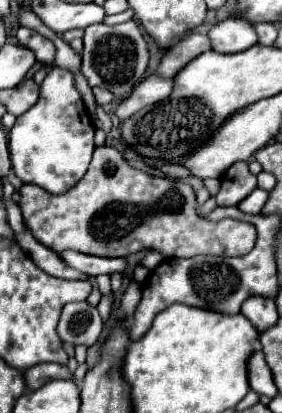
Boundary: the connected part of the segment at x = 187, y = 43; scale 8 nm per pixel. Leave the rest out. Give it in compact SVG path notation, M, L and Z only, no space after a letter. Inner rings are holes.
M191 32L189 36L185 36L183 40L179 40L175 46L171 46L167 50L167 54L161 58L161 64L157 68L157 74L173 78L193 58L197 58L199 54L203 54L207 50L211 50L209 36L207 34L199 34L199 32Z

